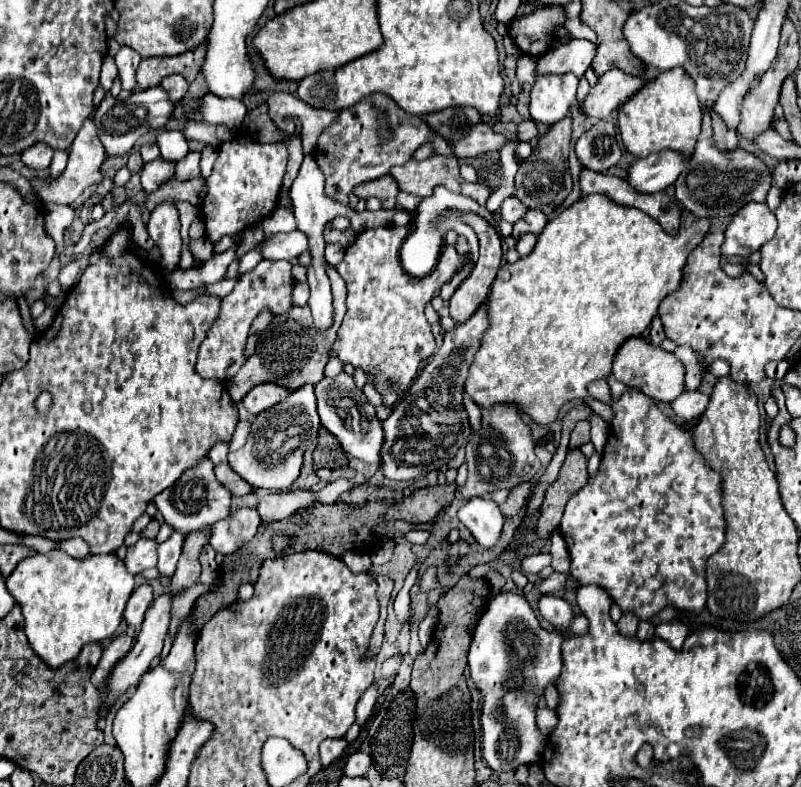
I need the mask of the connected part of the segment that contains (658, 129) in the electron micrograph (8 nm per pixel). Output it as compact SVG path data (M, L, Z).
M683 70L661 72L619 106L619 130L627 152L635 158L671 148L691 156L701 132L701 104L695 94L695 82Z

